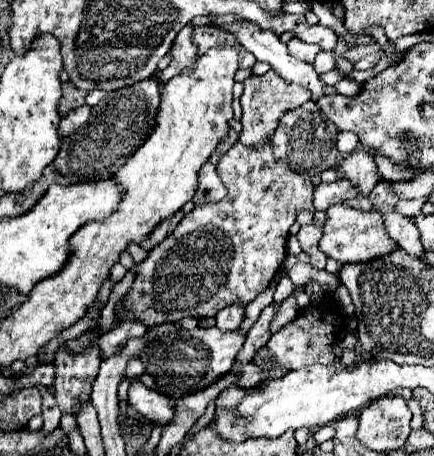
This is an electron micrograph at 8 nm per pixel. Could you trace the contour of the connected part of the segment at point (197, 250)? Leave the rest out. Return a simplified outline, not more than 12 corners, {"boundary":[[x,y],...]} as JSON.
{"boundary":[[233,145],[229,189],[137,265],[115,325],[251,303],[311,177]]}

